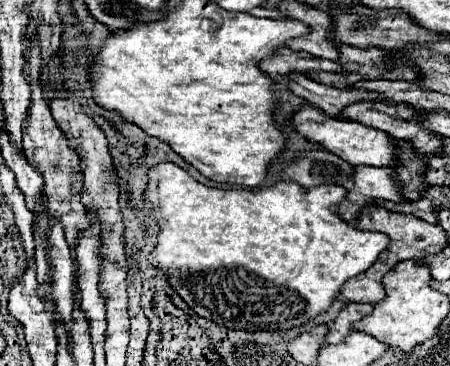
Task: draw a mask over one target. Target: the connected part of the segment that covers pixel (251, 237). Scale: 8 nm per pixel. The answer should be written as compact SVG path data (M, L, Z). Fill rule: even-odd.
M170 162L150 168L148 178L146 200L156 204L162 230L156 248L148 254L150 264L168 272L172 288L198 316L232 330L286 332L304 326L332 306L346 280L366 272L390 246L386 234L358 230L332 210L348 194L342 186L304 188L298 182L278 182L270 188L222 190L196 182L186 170Z

